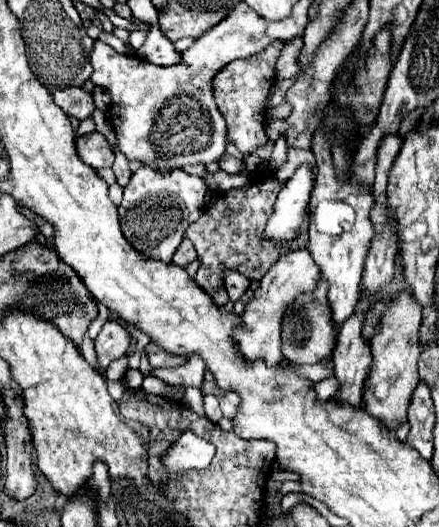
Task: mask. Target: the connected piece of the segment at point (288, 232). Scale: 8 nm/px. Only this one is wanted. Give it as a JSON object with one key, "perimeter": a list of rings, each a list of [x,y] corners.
{"perimeter":[[[300,165],[278,193],[278,199],[274,203],[274,213],[264,233],[278,247],[290,243],[296,237],[298,227],[304,221],[306,205],[314,187],[314,175],[316,175],[314,167]]]}

